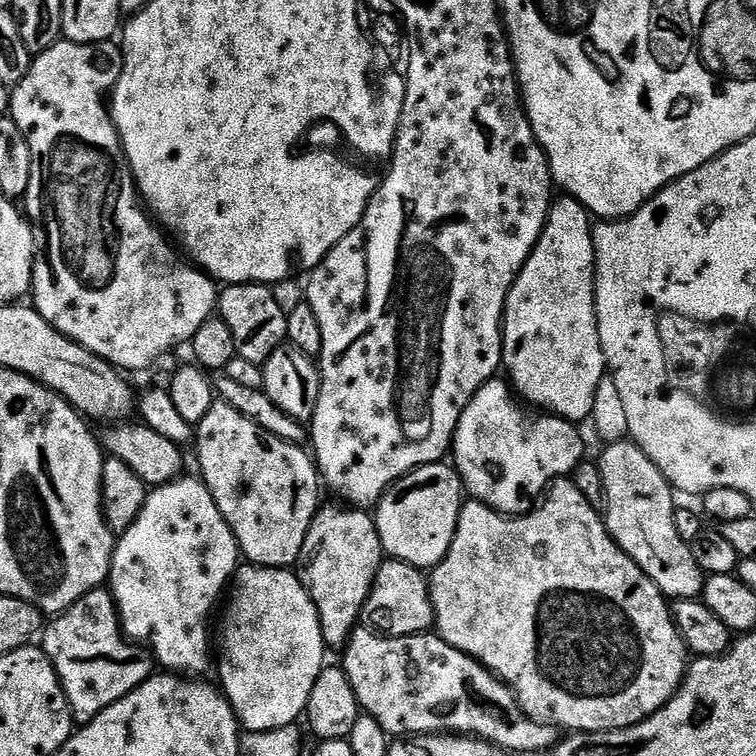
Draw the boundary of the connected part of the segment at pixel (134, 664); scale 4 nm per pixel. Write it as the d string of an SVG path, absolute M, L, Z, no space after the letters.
M101 586L86 593L49 624L52 625L49 628L47 625L42 632L42 647L64 687L68 707L72 709L77 725L89 724L99 712L130 694L153 675L153 661L126 639L116 612L116 602L107 587Z

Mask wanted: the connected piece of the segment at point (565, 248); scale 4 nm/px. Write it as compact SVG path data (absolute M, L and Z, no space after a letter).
M563 199L549 207L542 234L508 290L502 325L502 368L508 371L511 387L524 395L529 405L537 404L537 409L581 422L592 415L595 392L606 375L606 365L596 321L594 224L578 201Z

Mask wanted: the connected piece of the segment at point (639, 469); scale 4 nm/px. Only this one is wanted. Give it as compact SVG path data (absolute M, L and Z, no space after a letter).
M631 439L609 443L604 450L600 460L598 459L603 488L602 519L607 524L612 539L659 586L665 597L673 601L697 599L703 593L706 576L701 572L698 562L694 562L691 544L687 544L680 537L678 526L674 526L674 514L678 504L677 501L672 501L672 485L658 470L658 466L654 466L654 462L650 462L650 458L646 458L643 450L632 443Z

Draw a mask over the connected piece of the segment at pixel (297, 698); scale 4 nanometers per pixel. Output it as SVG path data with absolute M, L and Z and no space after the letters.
M245 563L230 588L232 601L224 616L224 661L220 664L219 687L227 696L241 729L248 734L296 724L299 716L301 719L307 713L310 690L314 690L314 682L318 682L326 667L326 645L318 610L304 588L303 579L294 573L287 568L262 568Z

